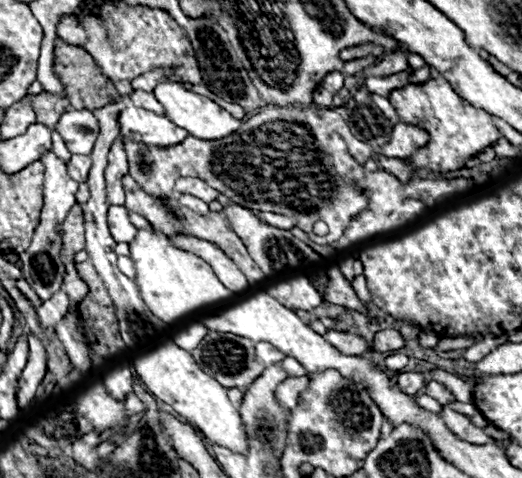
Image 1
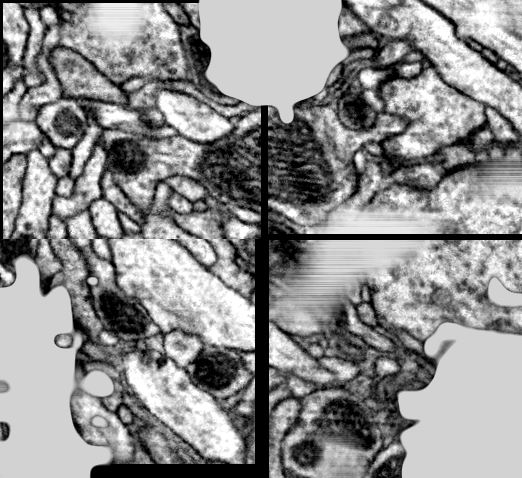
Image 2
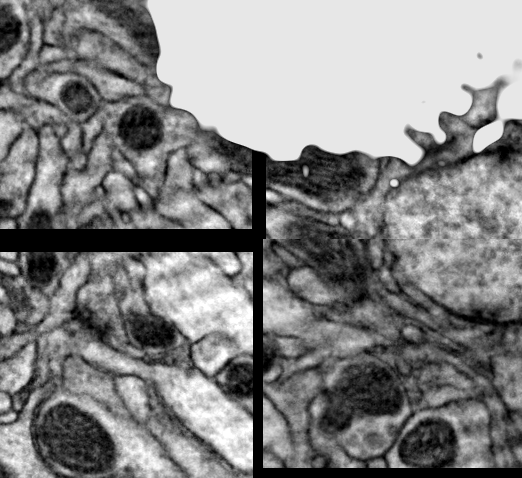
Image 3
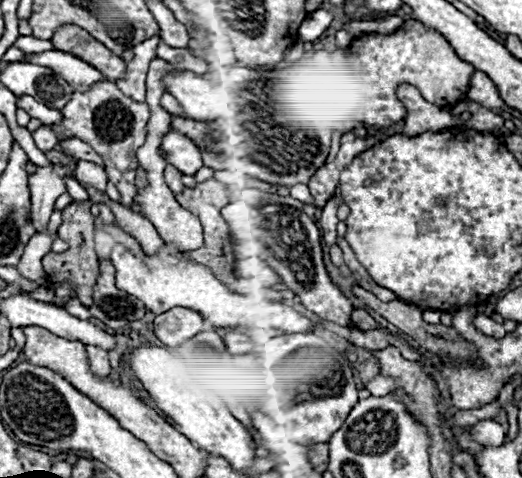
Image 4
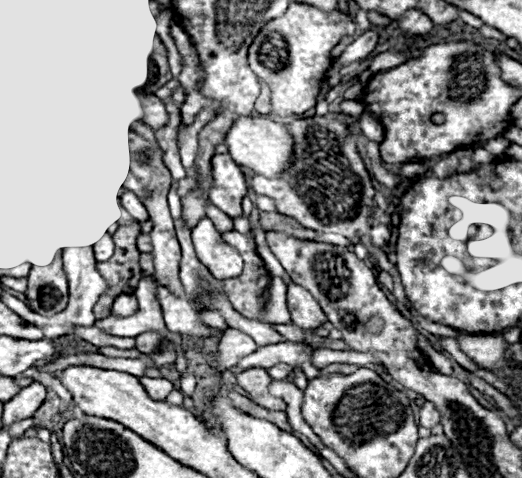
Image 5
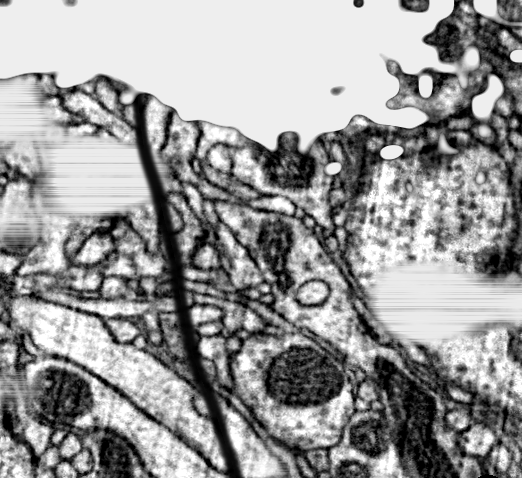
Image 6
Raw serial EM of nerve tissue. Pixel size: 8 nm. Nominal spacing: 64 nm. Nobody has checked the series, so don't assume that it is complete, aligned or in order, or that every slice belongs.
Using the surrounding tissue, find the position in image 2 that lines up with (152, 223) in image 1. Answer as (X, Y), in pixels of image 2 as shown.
(133, 218)

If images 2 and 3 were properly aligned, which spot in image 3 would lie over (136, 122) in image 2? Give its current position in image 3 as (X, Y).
(147, 94)

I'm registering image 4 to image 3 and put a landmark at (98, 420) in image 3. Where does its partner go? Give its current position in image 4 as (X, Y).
(58, 389)

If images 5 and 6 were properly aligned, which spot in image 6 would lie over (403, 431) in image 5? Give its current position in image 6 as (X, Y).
(338, 400)

